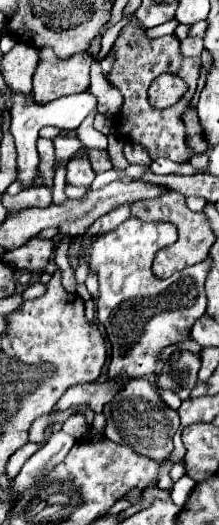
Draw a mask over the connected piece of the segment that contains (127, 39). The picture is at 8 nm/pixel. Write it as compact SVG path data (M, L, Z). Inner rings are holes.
M132 16L128 20L128 24L122 28L110 54L114 58L114 64L112 64L112 70L108 74L108 82L114 88L118 88L124 96L124 104L120 108L122 112L116 118L118 136L126 142L134 142L134 144L144 146L152 160L164 156L164 158L170 158L174 162L188 162L190 150L186 144L186 124L182 120L182 114L186 112L186 108L188 108L188 104L196 92L196 82L200 76L200 58L184 58L180 54L180 42L174 34L162 36L162 38L150 38L146 34L146 28L140 26L136 16ZM164 72L172 72L172 74L178 74L180 78L184 78L188 84L188 92L172 108L156 110L148 104L146 90L148 90L150 82Z

